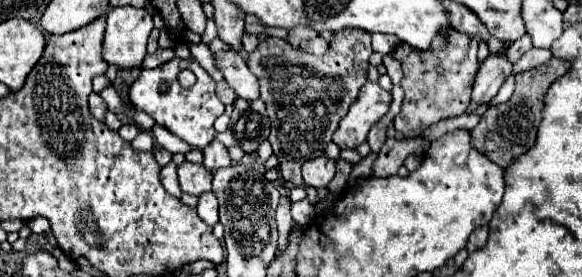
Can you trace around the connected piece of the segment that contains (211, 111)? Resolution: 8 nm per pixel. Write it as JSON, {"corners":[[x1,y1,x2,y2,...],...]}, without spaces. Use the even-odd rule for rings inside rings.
{"corners":[[175,56,173,60,161,64,159,68,153,68,153,70,143,68,141,76,133,82,133,86,129,90,129,98,139,110,147,112,159,126,167,128,177,138,181,138,183,142,187,142,189,146,193,146,197,150,203,150,207,144,213,142,213,138,215,138,213,122,225,110,225,106,221,104,221,100,215,94,213,78,199,66,199,62,195,58,177,58],[185,68,197,76,197,82,191,88,183,88,177,80,177,74]]}

